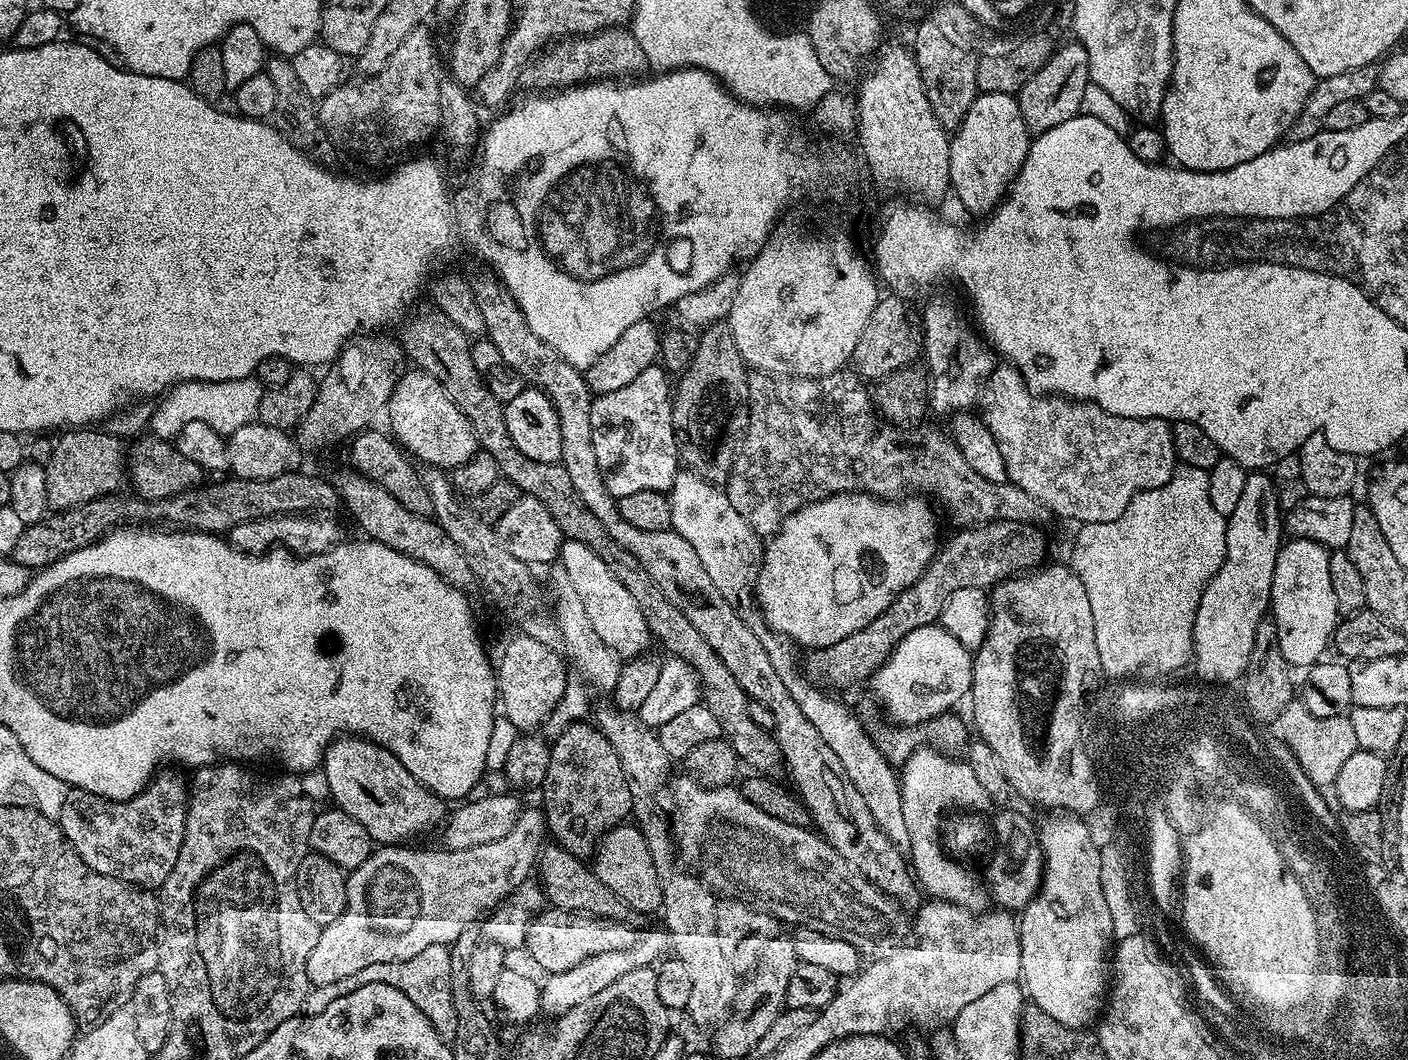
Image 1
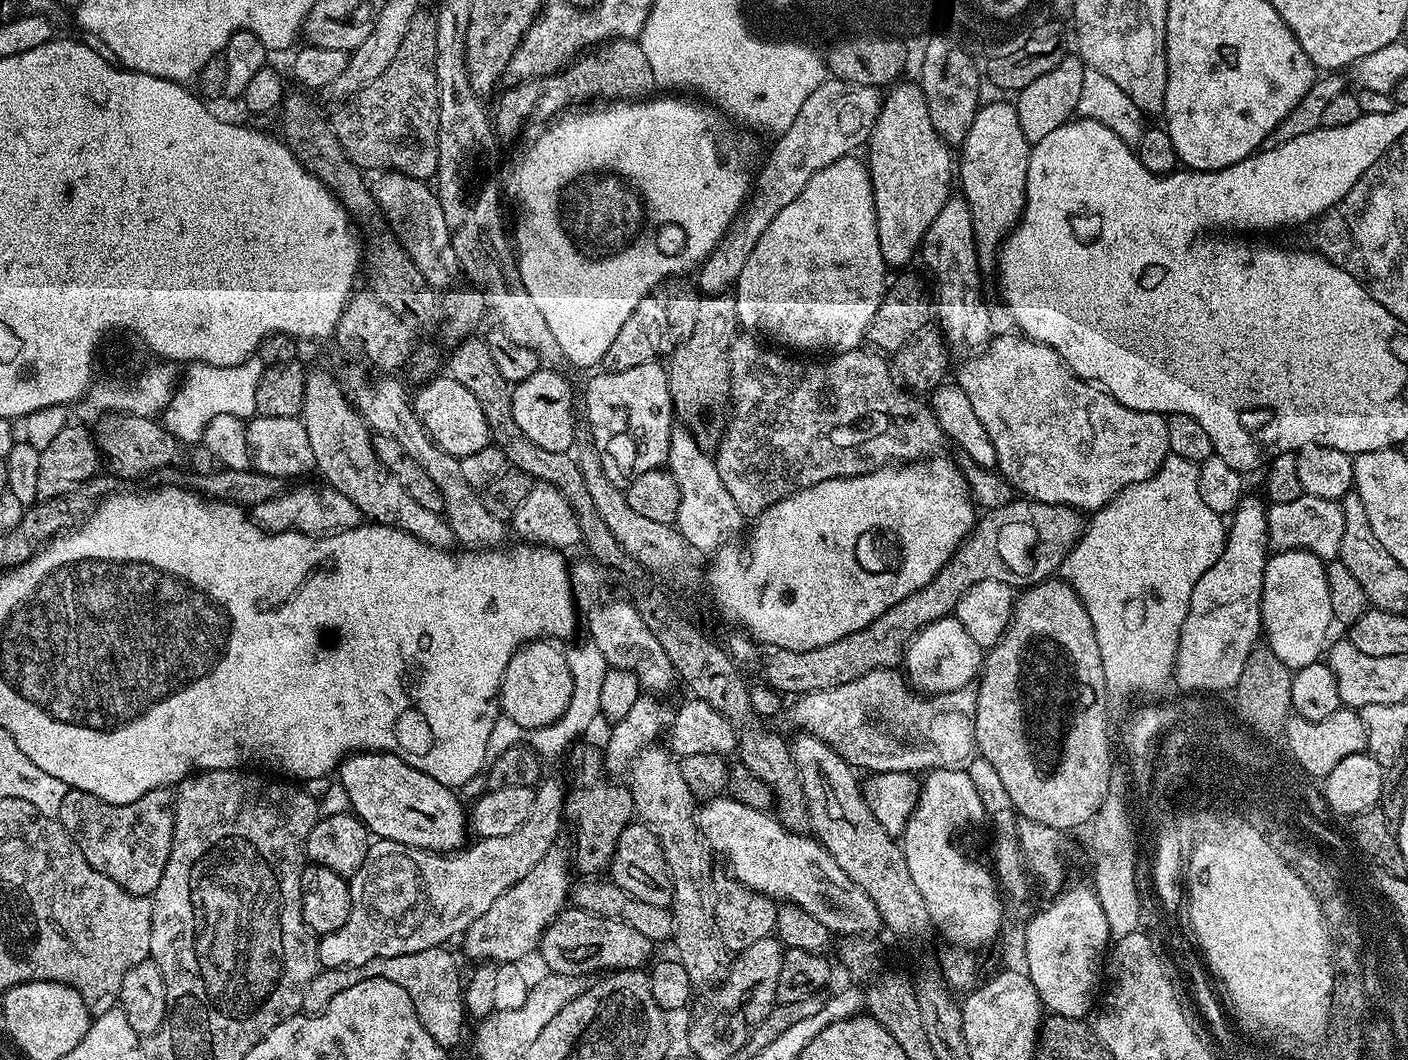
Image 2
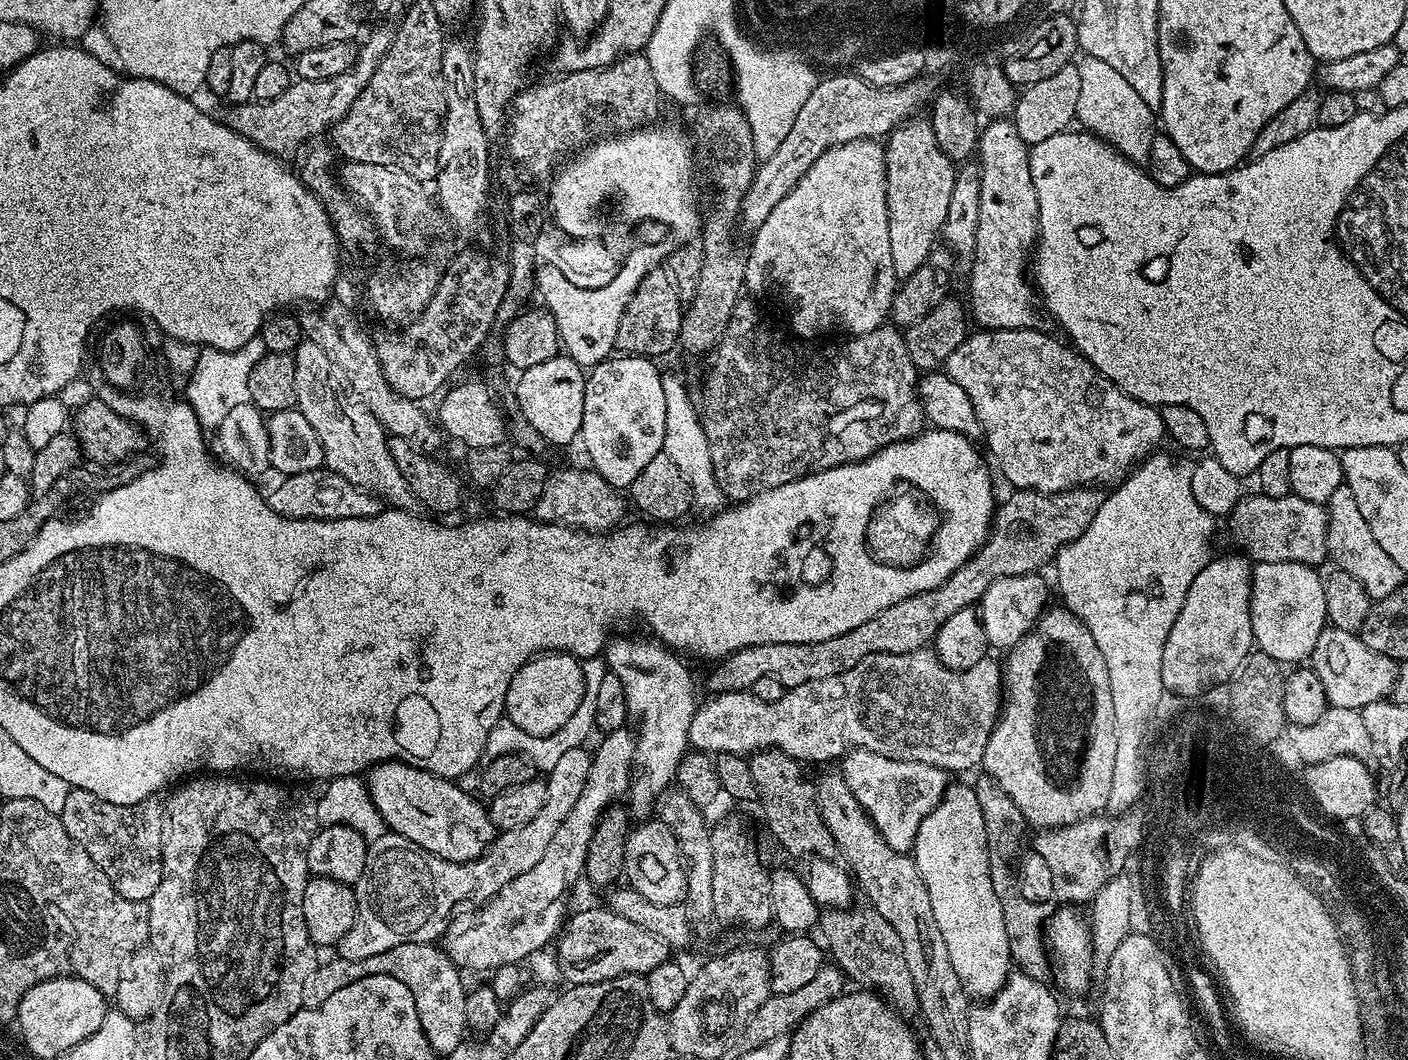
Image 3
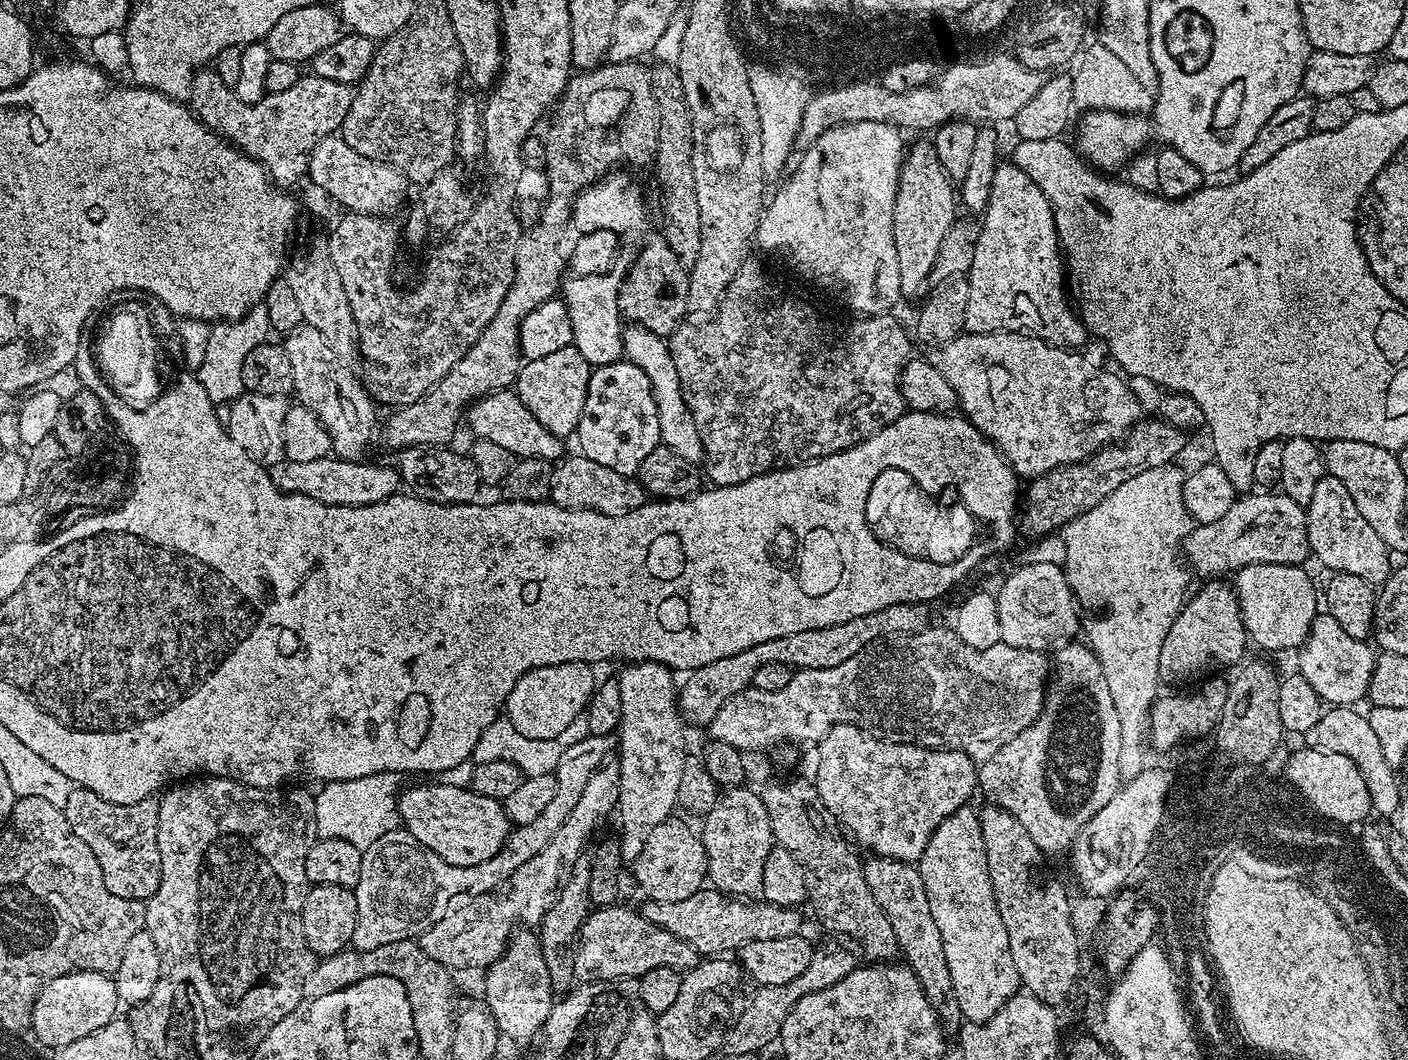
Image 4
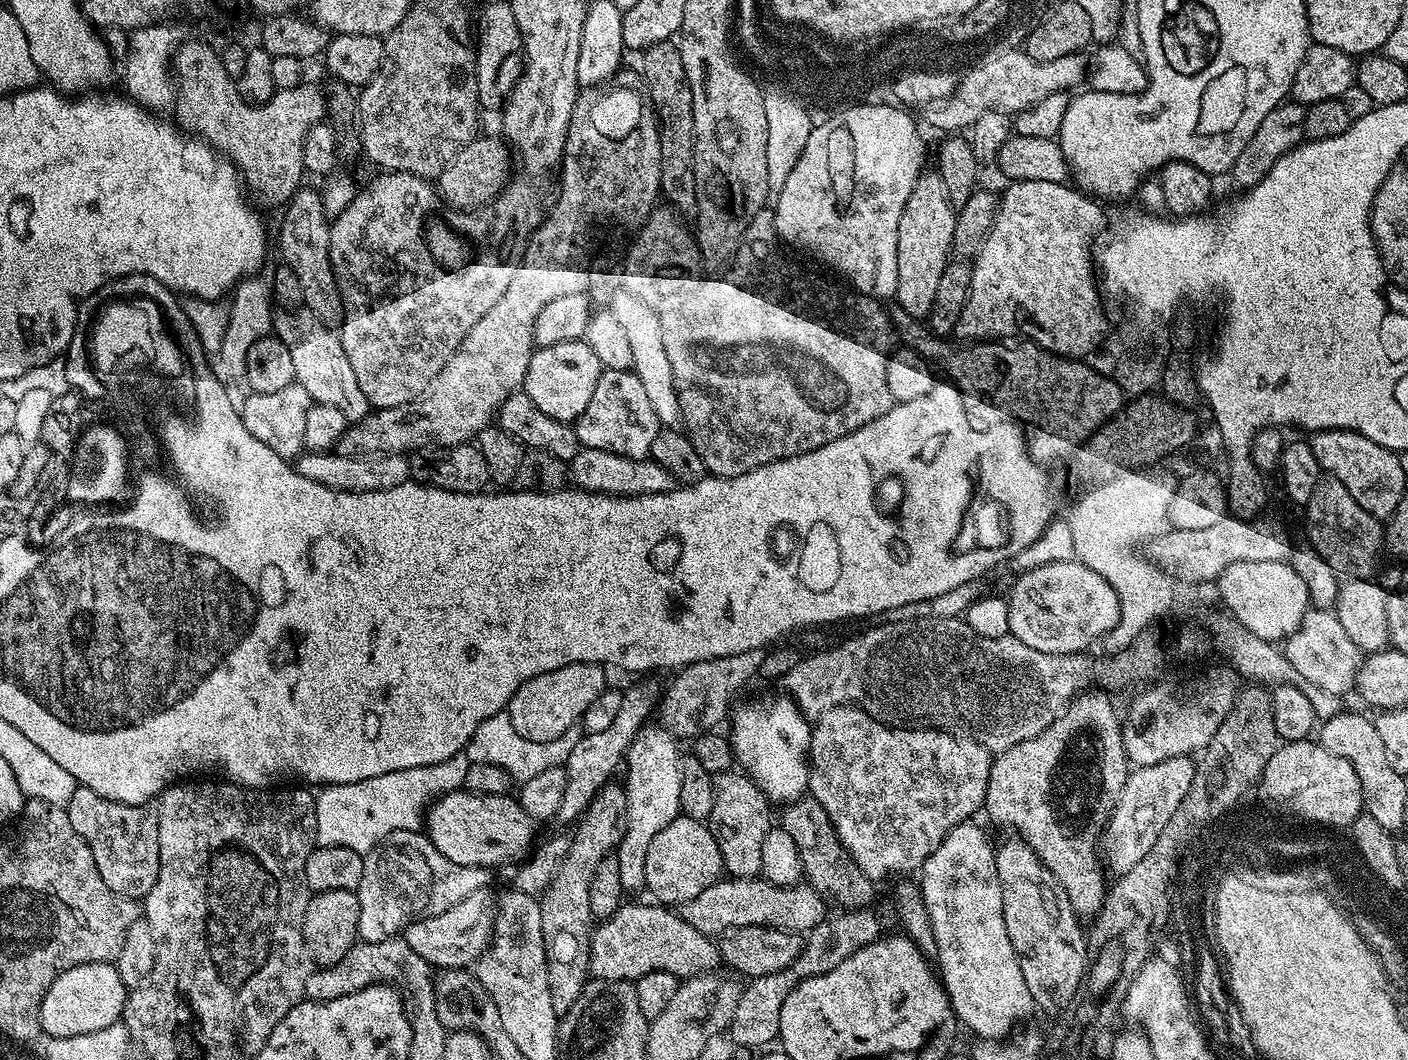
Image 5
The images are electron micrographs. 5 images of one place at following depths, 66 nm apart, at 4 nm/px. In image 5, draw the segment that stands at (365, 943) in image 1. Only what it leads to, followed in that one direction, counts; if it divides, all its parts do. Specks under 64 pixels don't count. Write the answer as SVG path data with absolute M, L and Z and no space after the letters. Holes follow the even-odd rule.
M632 688L624 692L622 698L622 707L618 715L614 718L614 722L606 730L601 730L598 734L590 734L584 732L581 735L578 746L574 746L574 750L570 750L568 759L564 761L562 767L564 769L564 777L566 778L566 786L562 794L562 802L558 806L555 814L557 821L571 825L584 815L588 804L596 797L600 789L613 779L612 771L616 767L625 763L628 755L628 747L632 745L632 739L636 737L641 728L645 725L644 715L654 708L654 700L652 704L652 692L648 688ZM398 830L392 832L381 844L376 844L364 856L362 882L356 889L358 898L358 936L363 942L382 942L396 938L404 932L413 921L428 919L449 910L452 904L462 902L470 894L481 891L490 876L489 869L471 868L452 864L432 845L423 831Z

